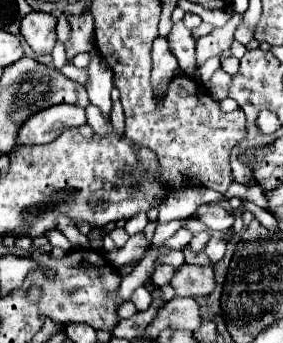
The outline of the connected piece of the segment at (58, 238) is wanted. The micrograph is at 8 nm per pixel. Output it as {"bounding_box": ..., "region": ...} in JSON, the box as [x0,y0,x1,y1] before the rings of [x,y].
{"bounding_box":[47,231,73,251],"region":[[[57,231],[57,233],[47,233],[47,239],[49,239],[49,243],[51,243],[53,247],[61,247],[63,251],[71,251],[71,249],[73,249],[71,241],[69,241],[61,231]]]}

